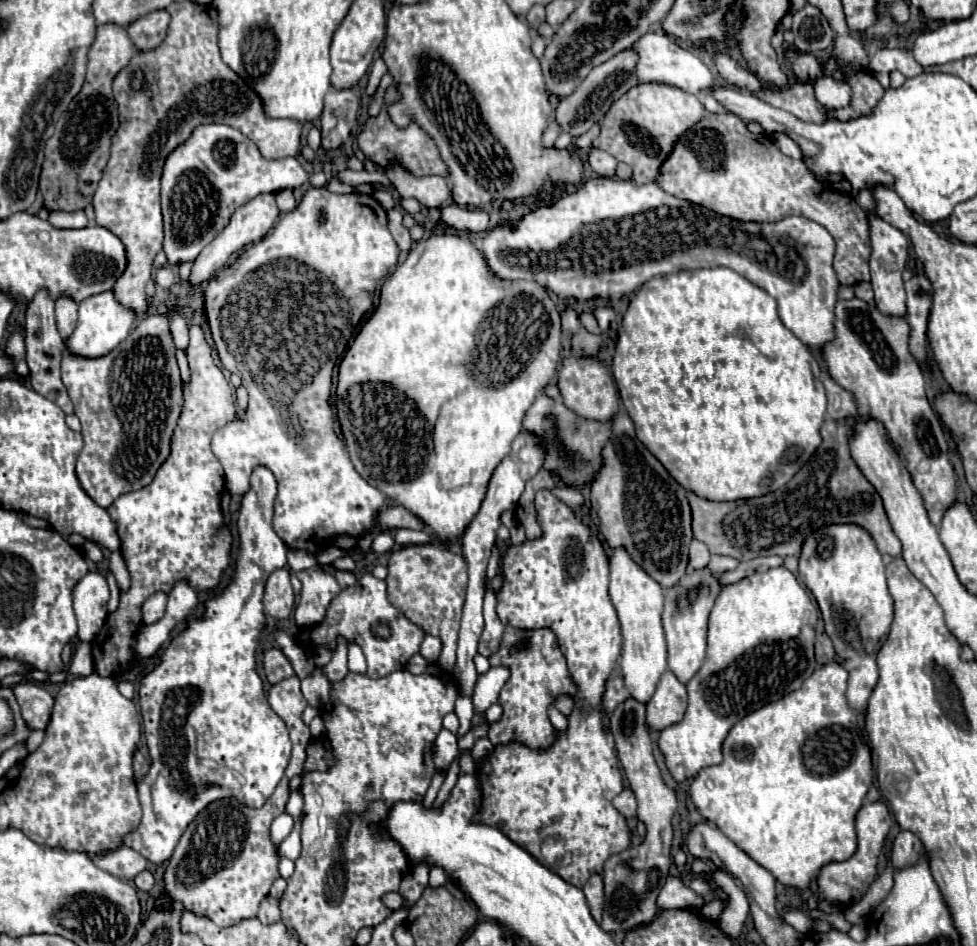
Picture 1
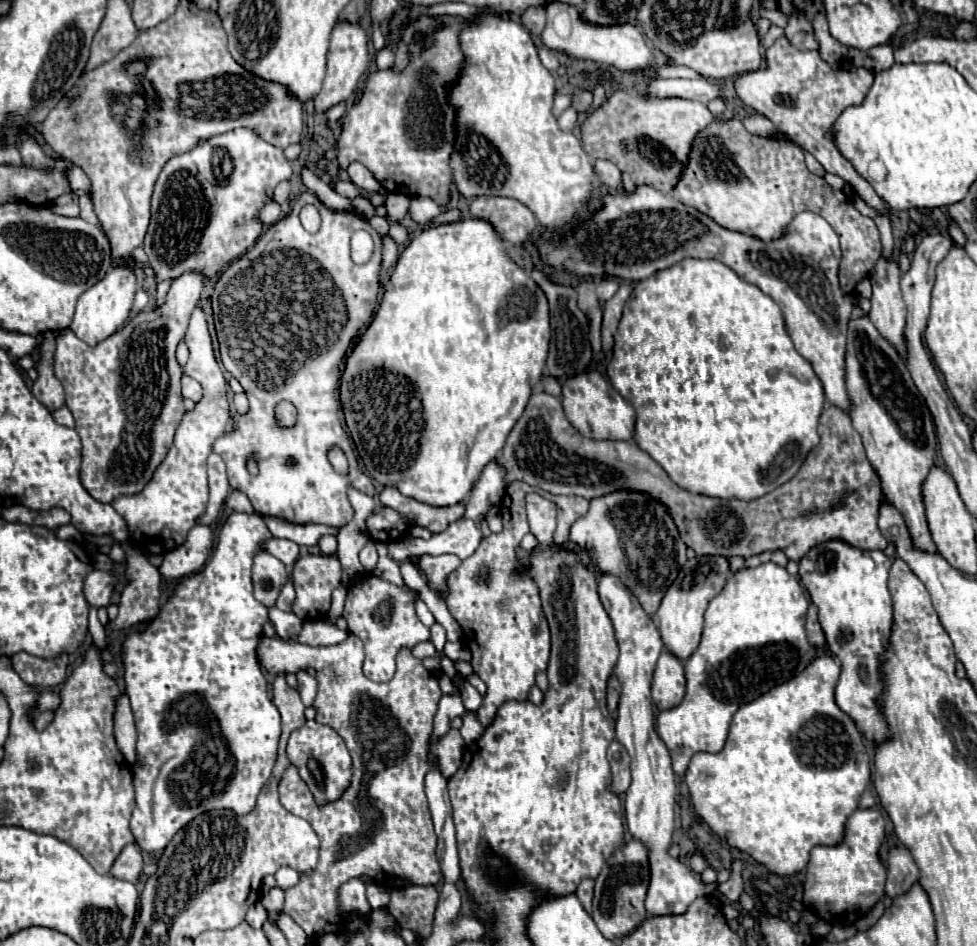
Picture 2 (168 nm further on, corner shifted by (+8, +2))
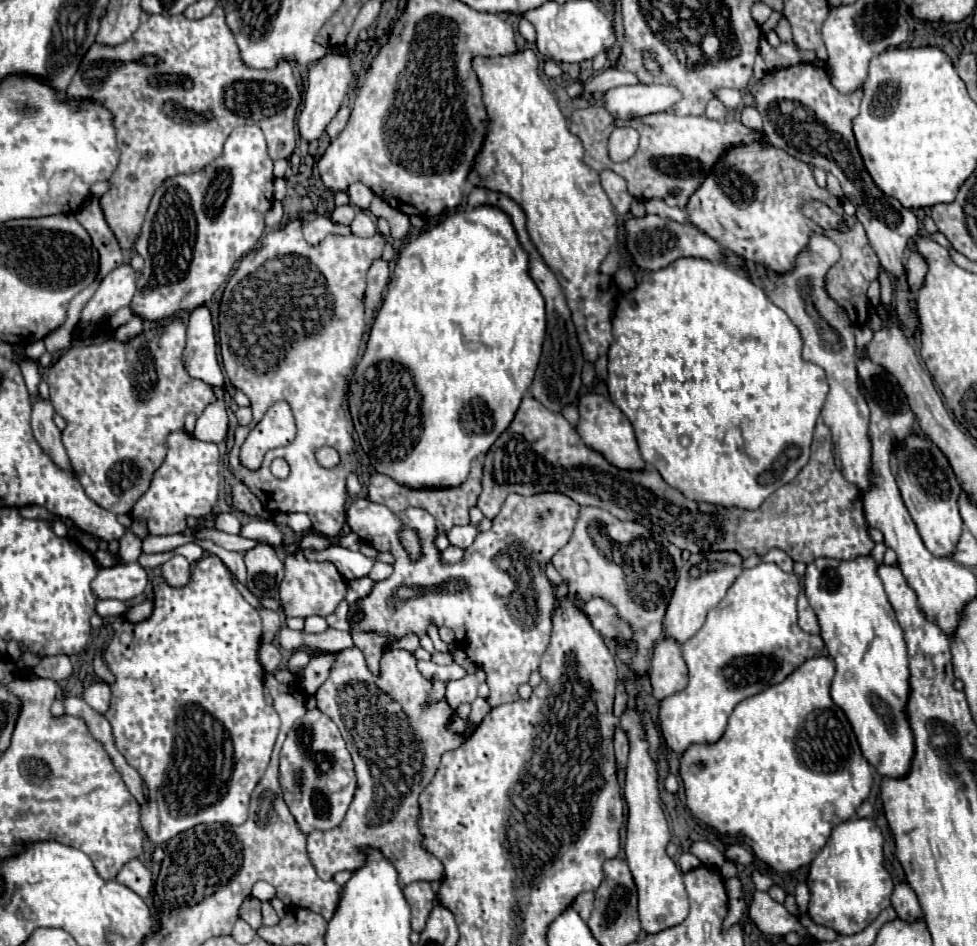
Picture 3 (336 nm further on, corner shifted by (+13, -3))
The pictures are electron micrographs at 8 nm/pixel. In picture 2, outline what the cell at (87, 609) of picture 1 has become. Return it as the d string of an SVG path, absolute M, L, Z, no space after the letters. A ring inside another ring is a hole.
M92 571L84 581L84 595L94 607L108 607L118 579L110 571Z

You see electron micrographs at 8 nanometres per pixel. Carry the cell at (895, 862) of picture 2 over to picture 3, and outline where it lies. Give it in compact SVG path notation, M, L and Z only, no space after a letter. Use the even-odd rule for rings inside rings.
M907 882L895 884L893 894L891 894L891 906L895 908L895 912L903 920L915 920L915 918L919 918L923 914L921 906L917 902L917 896L915 896L913 888Z

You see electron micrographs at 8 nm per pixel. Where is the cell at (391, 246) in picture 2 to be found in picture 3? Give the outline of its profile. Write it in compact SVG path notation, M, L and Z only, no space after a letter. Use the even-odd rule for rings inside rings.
M383 258L373 260L373 264L369 266L369 272L367 272L367 292L365 292L365 306L367 306L369 314L381 302L381 294L383 294L387 282L389 282L389 262Z

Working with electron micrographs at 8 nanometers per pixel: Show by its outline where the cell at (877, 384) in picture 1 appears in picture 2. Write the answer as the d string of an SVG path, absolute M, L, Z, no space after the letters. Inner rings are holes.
M868 317L852 319L848 325L846 385L854 409L850 413L854 429L860 433L866 457L880 475L884 501L896 507L918 551L936 553L930 537L920 483L936 461L936 429L924 397L918 393L910 371L898 351L878 333Z

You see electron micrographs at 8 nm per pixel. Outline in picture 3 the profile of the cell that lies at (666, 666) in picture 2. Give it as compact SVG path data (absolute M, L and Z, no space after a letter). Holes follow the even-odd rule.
M665 638L655 646L649 680L653 688L651 696L655 700L677 694L687 686L687 666L681 656L681 646L675 640Z

